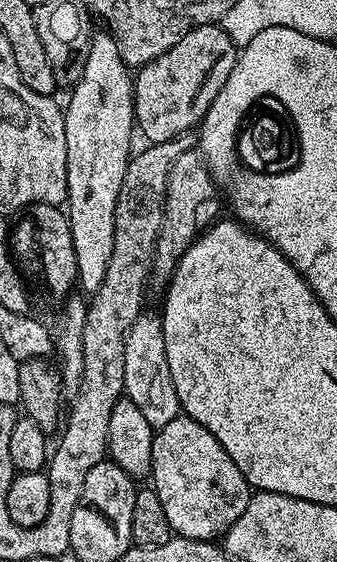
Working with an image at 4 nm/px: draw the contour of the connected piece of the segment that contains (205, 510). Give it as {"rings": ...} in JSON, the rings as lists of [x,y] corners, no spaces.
{"rings":[[[185,414],[157,429],[149,480],[161,498],[172,533],[186,540],[218,541],[245,514],[253,495],[251,485],[237,470],[237,462],[225,454],[221,442],[201,422]]]}

